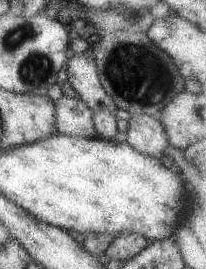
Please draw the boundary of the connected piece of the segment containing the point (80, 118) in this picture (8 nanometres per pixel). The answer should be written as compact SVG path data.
M60 97L53 101L54 126L57 134L72 137L95 138L92 113L74 97Z

